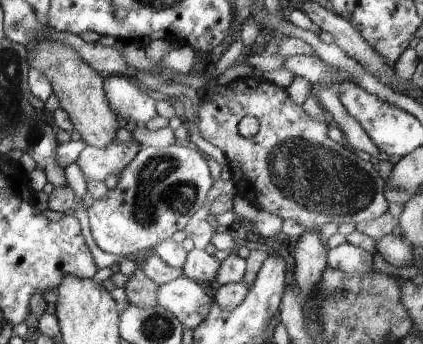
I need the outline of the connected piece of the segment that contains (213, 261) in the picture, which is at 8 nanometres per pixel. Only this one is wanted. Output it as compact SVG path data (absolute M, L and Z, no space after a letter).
M196 247L187 253L182 269L184 276L204 286L215 285L220 260Z

